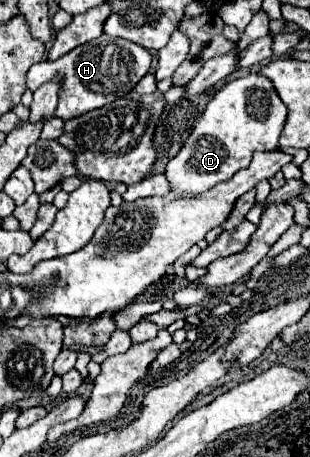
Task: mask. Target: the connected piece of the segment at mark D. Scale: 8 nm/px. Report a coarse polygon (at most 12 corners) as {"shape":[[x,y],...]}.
{"shape":[[248,73],[206,105],[166,165],[198,195],[278,147],[288,109]]}

